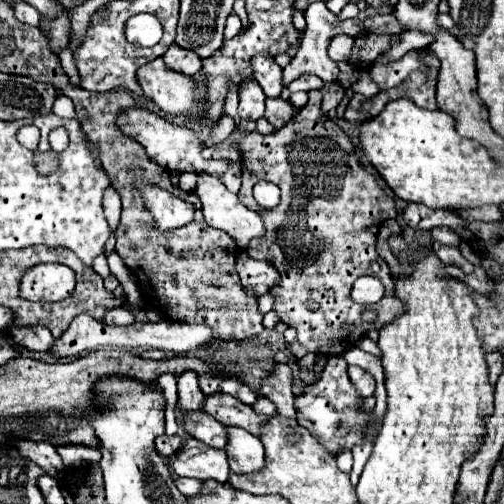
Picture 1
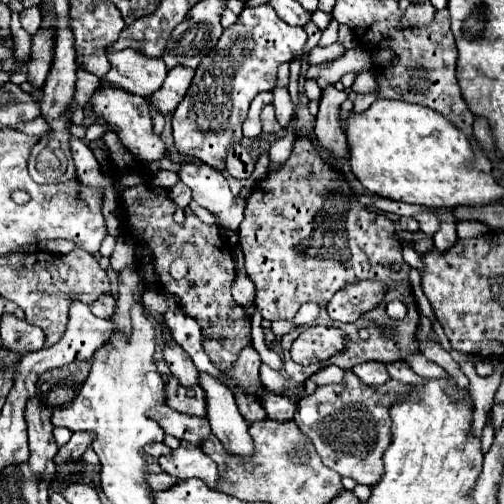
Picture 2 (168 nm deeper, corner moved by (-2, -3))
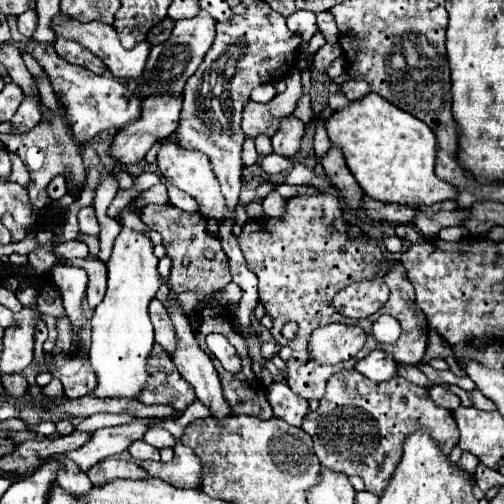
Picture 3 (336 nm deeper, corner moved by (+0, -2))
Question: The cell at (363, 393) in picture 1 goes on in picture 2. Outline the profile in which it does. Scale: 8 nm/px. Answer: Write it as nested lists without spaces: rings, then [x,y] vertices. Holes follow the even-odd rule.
[[[377,361],[359,363],[357,367],[353,367],[353,373],[367,385],[381,385],[381,383],[389,381],[389,373],[387,373],[385,365],[377,363]]]

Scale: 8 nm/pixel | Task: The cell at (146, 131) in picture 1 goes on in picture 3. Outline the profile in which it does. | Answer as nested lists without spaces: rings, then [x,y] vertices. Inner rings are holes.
[[[13,42],[19,50],[27,50],[35,56],[35,60],[41,64],[45,74],[51,80],[51,86],[59,86],[63,90],[63,102],[67,102],[67,118],[71,118],[71,126],[75,130],[75,138],[81,144],[87,144],[95,134],[101,130],[115,128],[117,132],[123,130],[129,122],[135,122],[135,118],[141,116],[141,98],[133,94],[127,86],[123,86],[117,78],[107,78],[107,76],[97,76],[83,66],[69,64],[61,60],[53,46],[47,50],[47,46],[39,46],[39,42],[27,42],[27,44],[17,44]]]

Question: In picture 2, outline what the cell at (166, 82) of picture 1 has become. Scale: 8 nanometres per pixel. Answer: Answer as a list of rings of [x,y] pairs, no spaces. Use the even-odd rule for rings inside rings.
[[[137,51],[105,53],[111,71],[103,79],[129,93],[149,99],[165,81],[165,63],[161,59],[145,59],[145,55],[137,55]]]

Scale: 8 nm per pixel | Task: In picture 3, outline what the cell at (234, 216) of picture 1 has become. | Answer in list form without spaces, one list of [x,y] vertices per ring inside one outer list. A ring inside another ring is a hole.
[[[165,140],[159,154],[157,154],[157,166],[161,170],[161,176],[177,186],[179,190],[187,192],[189,196],[193,196],[199,204],[199,212],[205,216],[205,218],[213,218],[213,220],[227,220],[227,218],[235,218],[235,210],[231,210],[227,204],[225,204],[225,196],[221,192],[221,186],[207,162],[207,156],[205,154],[199,154],[199,152],[187,152],[179,146],[175,146],[175,142],[169,142]],[[173,154],[185,154],[183,158],[179,158],[175,164],[173,164]]]

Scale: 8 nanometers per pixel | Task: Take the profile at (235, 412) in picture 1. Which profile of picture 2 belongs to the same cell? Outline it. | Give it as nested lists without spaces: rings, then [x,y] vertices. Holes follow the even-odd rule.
[[[169,375],[167,383],[165,383],[165,403],[175,411],[205,417],[205,393],[203,393],[203,389],[197,385],[189,393],[187,387],[181,387],[181,383],[177,383],[175,375]]]

